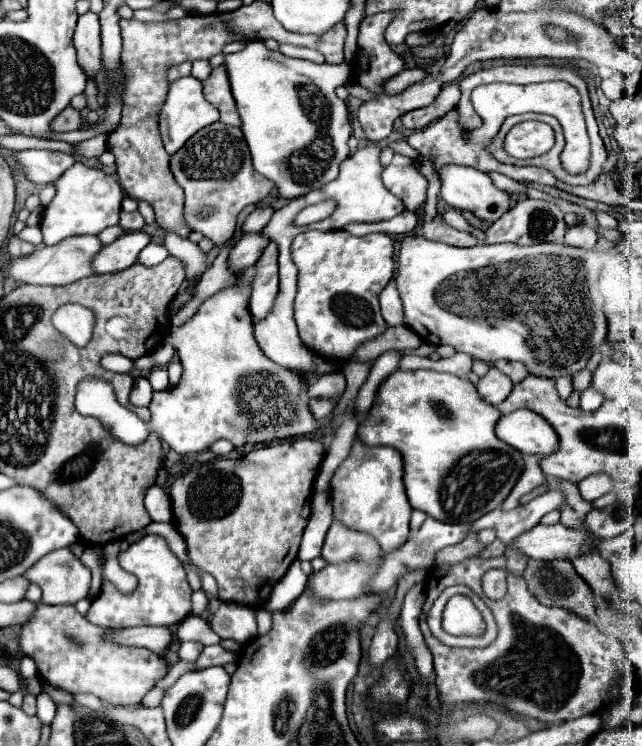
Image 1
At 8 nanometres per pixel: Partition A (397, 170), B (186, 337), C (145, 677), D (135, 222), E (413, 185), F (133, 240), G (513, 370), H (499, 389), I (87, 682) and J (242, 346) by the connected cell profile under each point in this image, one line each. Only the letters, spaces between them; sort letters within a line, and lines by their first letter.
A E
B J
C I
D
F
G
H

